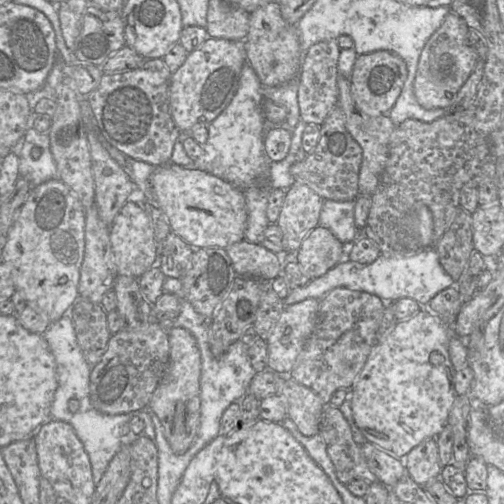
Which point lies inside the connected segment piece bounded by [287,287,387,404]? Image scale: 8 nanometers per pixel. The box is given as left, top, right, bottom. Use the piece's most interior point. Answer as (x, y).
(347, 322)

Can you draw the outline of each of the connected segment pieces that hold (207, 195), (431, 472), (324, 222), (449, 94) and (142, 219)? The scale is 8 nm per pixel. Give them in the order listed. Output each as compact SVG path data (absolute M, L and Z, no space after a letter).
M171 162L156 167L150 183L171 231L191 247L225 249L244 239L247 208L242 189L205 171Z
M428 438L414 447L404 457L403 463L406 474L420 486L439 478L442 467L436 438Z
M325 199L320 212L319 225L329 229L346 247L351 245L362 232L355 225L355 201Z
M450 11L422 49L414 81L414 95L424 109L449 108L474 69L478 56L467 41L468 25Z
M129 199L120 208L110 225L111 250L118 275L139 278L150 267L158 266L157 246L152 223L136 200Z

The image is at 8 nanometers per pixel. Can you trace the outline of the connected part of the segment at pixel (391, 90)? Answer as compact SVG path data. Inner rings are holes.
M378 50L358 55L350 76L351 93L357 105L368 115L388 115L407 78L407 66L397 54Z

